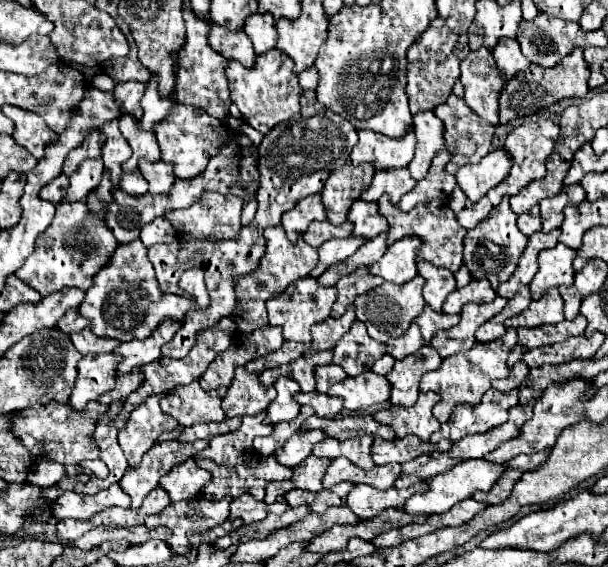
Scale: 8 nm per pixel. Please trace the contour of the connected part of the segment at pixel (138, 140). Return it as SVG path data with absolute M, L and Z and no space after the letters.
M121 114L121 134L129 142L133 156L123 164L123 172L135 172L139 168L139 160L147 158L149 162L159 160L159 146L153 132L141 132L137 128L137 120L133 116Z

